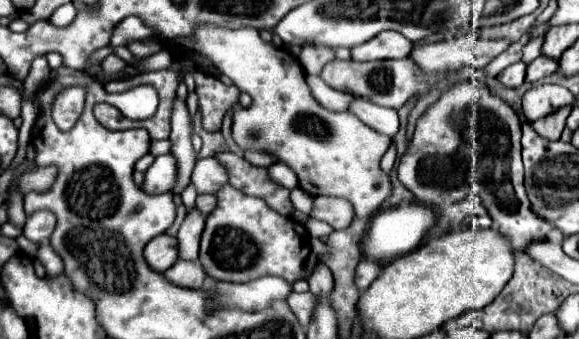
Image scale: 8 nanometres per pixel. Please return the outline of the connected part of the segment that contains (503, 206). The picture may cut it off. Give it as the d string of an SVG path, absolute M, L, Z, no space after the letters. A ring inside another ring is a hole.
M481 80L451 86L419 116L415 134L401 156L397 176L419 202L429 206L449 206L477 192L491 212L495 228L501 230L519 252L525 252L537 240L547 240L547 234L553 230L551 222L531 210L525 194L521 122L515 110L503 98L491 94L489 86Z

